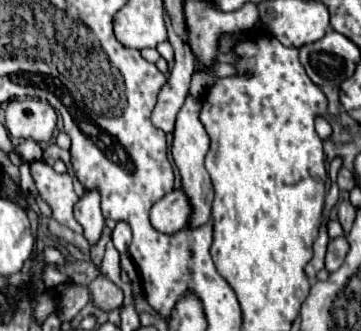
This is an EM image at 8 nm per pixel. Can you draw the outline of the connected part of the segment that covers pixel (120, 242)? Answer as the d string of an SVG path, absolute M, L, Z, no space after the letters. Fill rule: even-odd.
M117 222L115 230L113 230L113 244L121 254L127 252L127 248L131 244L131 226L127 222Z

